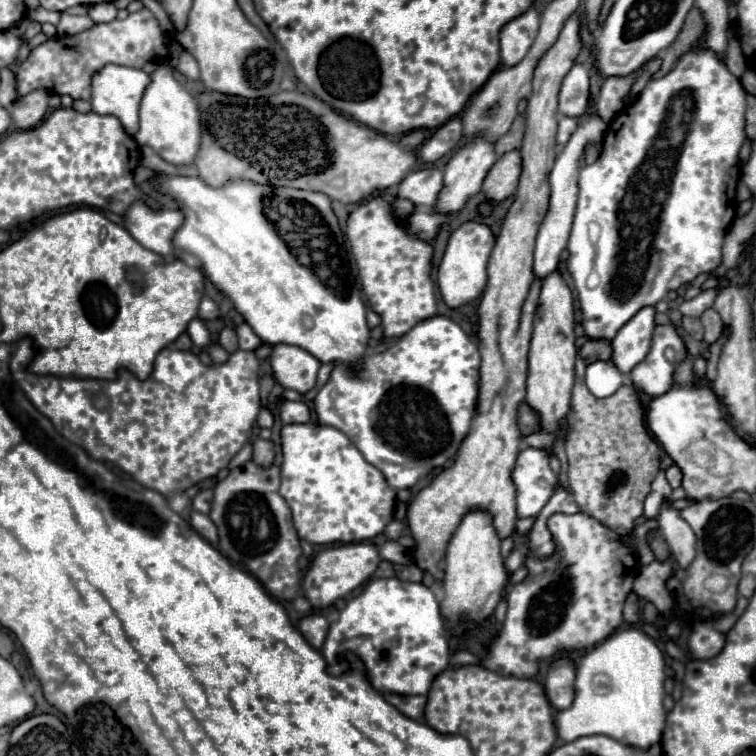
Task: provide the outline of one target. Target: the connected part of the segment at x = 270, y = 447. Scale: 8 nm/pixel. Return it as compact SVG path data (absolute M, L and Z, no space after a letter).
M258 438L254 442L254 454L252 454L252 460L260 466L270 466L274 462L274 454L276 454L276 448L274 448L274 442L272 440L262 440Z

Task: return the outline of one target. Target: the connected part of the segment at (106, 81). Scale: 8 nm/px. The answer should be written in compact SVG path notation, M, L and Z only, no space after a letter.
M108 64L104 66L98 74L94 74L92 78L92 110L96 114L110 114L116 116L122 126L126 128L126 132L130 136L134 136L138 132L140 126L140 116L138 116L138 108L140 108L140 100L144 96L144 90L150 84L150 74L146 74L144 70L138 68L128 68L128 66L116 66L116 64Z

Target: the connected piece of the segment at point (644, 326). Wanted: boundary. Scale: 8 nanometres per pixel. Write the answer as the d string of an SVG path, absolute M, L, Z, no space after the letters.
M644 306L638 310L612 338L612 362L622 374L628 374L636 364L640 364L652 346L652 336L656 328L656 308Z

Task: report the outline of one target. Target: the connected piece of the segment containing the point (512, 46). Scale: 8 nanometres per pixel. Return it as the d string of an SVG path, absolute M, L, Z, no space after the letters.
M528 8L520 16L506 22L500 30L500 58L504 66L518 64L528 48L532 46L536 32L538 32L540 20L534 8Z

